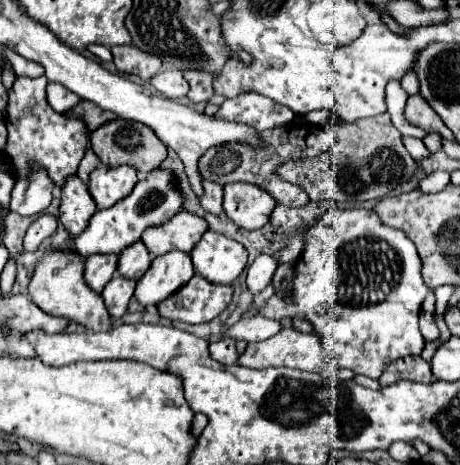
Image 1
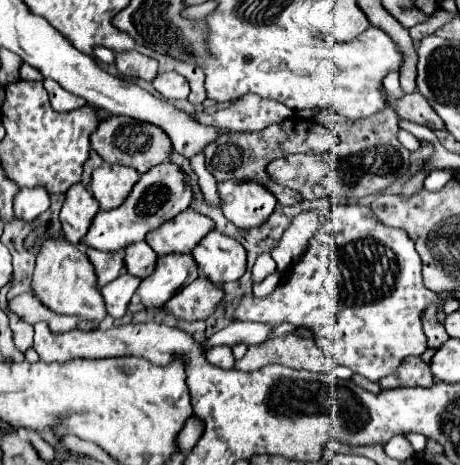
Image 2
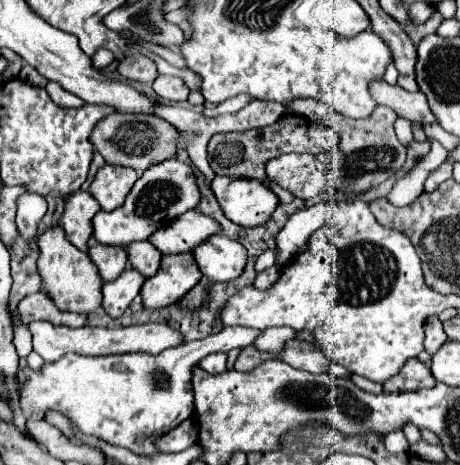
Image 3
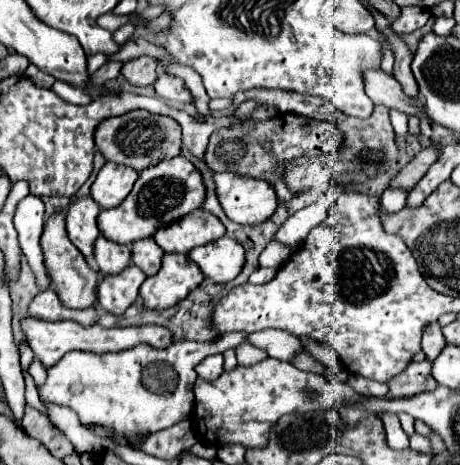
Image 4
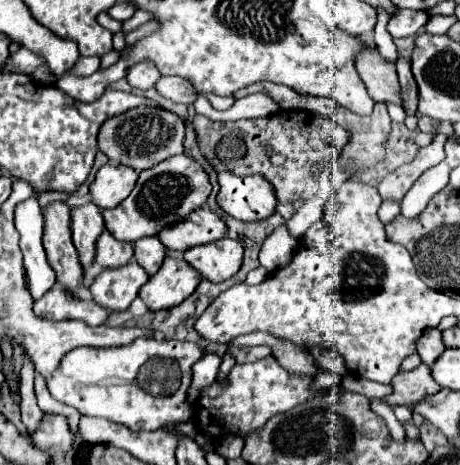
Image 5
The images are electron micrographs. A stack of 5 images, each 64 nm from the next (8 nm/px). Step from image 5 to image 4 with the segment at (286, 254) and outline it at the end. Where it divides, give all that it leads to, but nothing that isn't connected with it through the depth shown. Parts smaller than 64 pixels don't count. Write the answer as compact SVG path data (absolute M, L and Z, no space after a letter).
M272 240L264 252L260 254L260 266L266 268L266 266L272 266L272 268L280 268L286 260L290 258L290 250L282 244L278 244L276 240Z

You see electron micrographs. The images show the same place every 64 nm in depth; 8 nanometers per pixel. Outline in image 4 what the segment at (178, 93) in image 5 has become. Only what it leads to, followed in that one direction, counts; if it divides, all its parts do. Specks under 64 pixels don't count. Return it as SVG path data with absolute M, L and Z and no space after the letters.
M160 74L158 80L154 82L154 90L160 98L164 100L176 100L176 102L190 102L190 90L184 86L184 82L180 78L168 76L168 74Z

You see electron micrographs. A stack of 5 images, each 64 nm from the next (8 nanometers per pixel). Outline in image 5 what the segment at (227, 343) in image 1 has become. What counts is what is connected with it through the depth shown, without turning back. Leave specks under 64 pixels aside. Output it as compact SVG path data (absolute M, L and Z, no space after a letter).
M208 354L208 356L204 356L204 360L196 362L196 366L192 368L192 386L188 392L190 404L194 404L198 400L198 394L204 386L210 386L216 380L216 376L220 372L220 364L222 364L222 358L218 354Z

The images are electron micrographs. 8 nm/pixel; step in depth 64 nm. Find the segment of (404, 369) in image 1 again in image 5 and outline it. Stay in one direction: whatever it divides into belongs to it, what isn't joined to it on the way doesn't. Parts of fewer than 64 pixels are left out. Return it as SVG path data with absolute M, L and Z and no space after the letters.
M420 364L418 368L408 370L408 372L400 372L392 380L392 388L394 388L394 392L386 398L386 402L390 406L414 404L440 390L440 386L434 382L430 368L426 364Z

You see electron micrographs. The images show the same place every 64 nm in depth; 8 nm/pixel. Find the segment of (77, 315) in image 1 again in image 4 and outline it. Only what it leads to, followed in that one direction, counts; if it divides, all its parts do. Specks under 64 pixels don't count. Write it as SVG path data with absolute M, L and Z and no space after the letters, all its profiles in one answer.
M58 212L52 218L48 218L48 222L44 224L44 234L40 238L44 264L48 266L48 276L60 302L66 308L88 308L96 302L96 284L100 282L100 276L96 270L88 266L84 256L80 256L80 252L76 252L74 244L68 240L64 218L66 218L66 212Z

